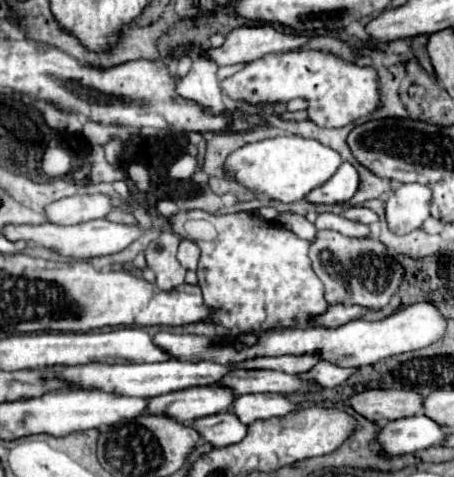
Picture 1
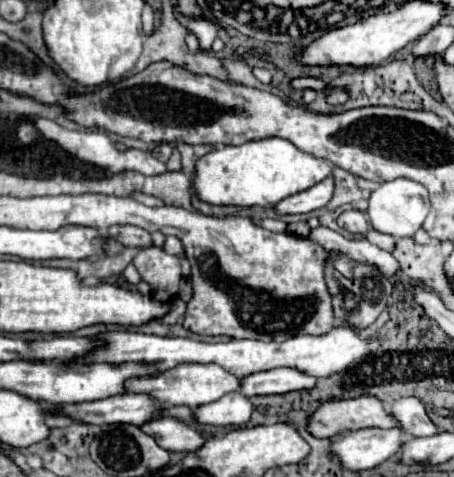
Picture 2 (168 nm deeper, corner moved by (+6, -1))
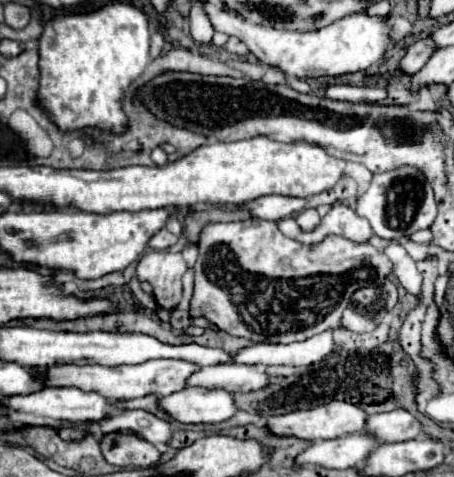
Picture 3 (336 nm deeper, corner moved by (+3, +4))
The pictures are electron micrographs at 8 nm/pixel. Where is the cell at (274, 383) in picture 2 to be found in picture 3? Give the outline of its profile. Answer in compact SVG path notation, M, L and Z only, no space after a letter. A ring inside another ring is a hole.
M212 365L202 367L200 373L192 375L192 381L188 385L200 385L208 389L228 389L230 393L244 393L244 391L256 391L264 385L272 383L274 377L258 371L250 365Z

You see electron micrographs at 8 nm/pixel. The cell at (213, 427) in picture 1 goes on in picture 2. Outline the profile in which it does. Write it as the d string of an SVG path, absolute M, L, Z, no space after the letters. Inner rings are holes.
M161 416L157 422L145 422L141 430L145 430L145 434L155 438L155 442L169 452L191 452L205 442L197 430L169 416Z

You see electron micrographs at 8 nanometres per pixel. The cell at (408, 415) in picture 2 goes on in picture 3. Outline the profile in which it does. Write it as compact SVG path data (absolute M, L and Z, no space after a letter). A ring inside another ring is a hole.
M396 407L368 417L368 431L382 441L408 441L422 433L422 423L410 411Z

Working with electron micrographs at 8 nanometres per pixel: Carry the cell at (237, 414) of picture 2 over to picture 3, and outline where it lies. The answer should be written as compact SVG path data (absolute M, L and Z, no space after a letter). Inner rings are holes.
M188 387L172 393L172 397L160 397L158 403L180 423L222 423L238 411L226 389Z

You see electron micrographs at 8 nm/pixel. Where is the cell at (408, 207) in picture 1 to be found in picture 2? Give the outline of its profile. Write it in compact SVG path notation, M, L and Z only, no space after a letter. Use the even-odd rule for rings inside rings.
M395 178L395 180L383 182L369 196L367 216L369 216L369 222L371 222L373 230L383 232L383 234L391 234L391 236L397 236L397 238L413 236L423 226L423 220L427 218L427 212L429 212L427 190L421 184L417 184L413 180L407 180L407 178Z

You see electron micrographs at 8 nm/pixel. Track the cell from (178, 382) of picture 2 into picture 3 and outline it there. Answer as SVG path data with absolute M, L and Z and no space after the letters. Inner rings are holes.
M156 359L156 361L146 361L142 365L118 365L118 367L54 365L54 367L48 367L48 373L52 373L52 377L56 377L56 387L78 387L84 391L104 393L104 397L112 397L112 399L136 399L136 397L144 397L144 395L166 397L176 391L182 391L188 387L190 375L194 375L198 369L200 367L190 361Z

